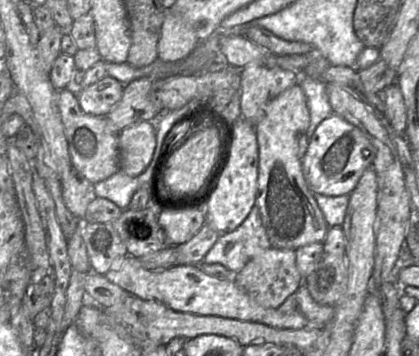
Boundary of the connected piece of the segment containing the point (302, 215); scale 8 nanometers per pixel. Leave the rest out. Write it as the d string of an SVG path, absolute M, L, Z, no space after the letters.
M299 83L289 87L258 110L255 126L259 165L256 203L272 247L292 249L324 241L328 225L311 191L298 156L299 137L310 124L307 98Z

